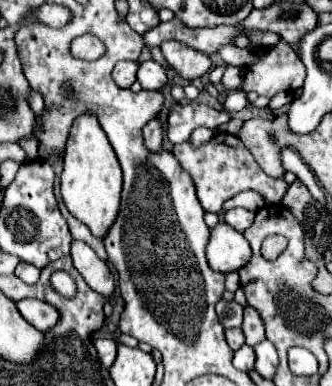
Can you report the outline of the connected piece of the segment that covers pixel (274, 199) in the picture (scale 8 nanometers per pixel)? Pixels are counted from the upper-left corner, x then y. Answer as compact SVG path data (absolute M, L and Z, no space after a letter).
M216 133L210 143L204 147L188 147L188 143L180 143L172 147L172 153L180 161L182 169L190 175L190 179L196 183L196 195L204 207L204 211L218 213L222 209L222 203L242 191L256 191L262 195L266 203L278 205L288 189L284 181L278 181L274 177L268 177L260 165L256 163L254 155L246 149L242 139L230 133Z

